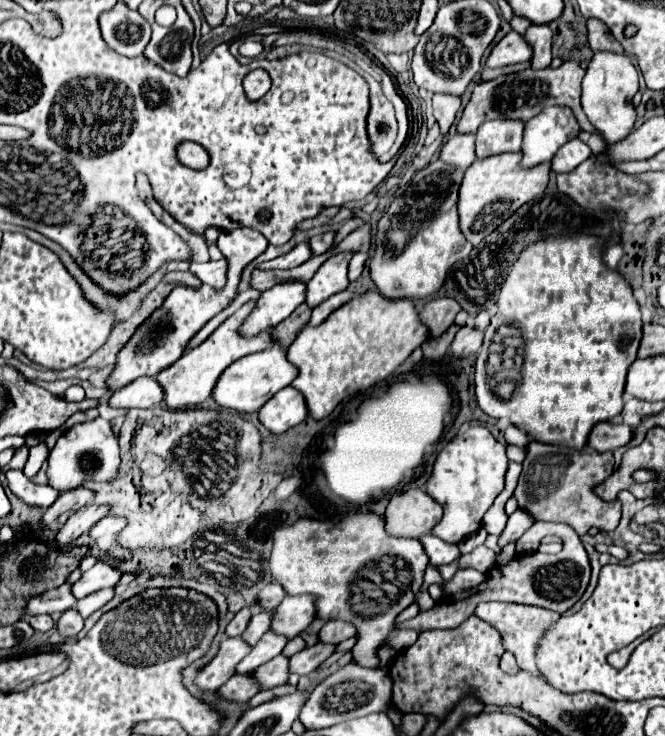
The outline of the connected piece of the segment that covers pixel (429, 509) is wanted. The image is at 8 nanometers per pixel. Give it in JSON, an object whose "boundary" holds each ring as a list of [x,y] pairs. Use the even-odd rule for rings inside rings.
{"boundary":[[[423,490],[395,494],[385,510],[385,530],[395,538],[421,538],[441,520],[443,508]]]}

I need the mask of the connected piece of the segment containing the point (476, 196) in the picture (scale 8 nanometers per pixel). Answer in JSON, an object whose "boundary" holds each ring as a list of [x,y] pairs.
{"boundary":[[[505,152],[487,160],[477,160],[465,170],[465,178],[459,190],[459,226],[463,236],[477,246],[489,236],[503,220],[517,212],[525,202],[543,196],[551,164],[539,164],[535,168],[519,168],[521,152]]]}

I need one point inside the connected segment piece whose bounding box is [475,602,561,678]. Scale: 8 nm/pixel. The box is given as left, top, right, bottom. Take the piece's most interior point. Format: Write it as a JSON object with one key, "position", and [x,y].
{"position":[523,627]}

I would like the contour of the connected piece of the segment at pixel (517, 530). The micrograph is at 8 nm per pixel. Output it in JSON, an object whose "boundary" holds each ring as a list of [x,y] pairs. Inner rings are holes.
{"boundary":[[[517,508],[517,510],[509,516],[507,528],[505,528],[503,534],[499,536],[499,544],[505,546],[505,544],[511,542],[511,540],[519,540],[519,538],[523,536],[523,532],[529,530],[533,524],[535,524],[535,518],[533,518],[529,512],[525,512],[523,508]]]}

